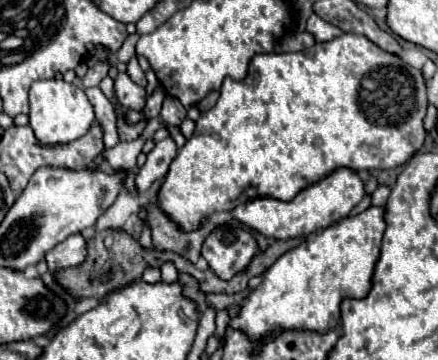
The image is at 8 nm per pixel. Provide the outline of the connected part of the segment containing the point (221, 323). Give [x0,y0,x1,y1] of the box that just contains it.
[215,309,229,342]

